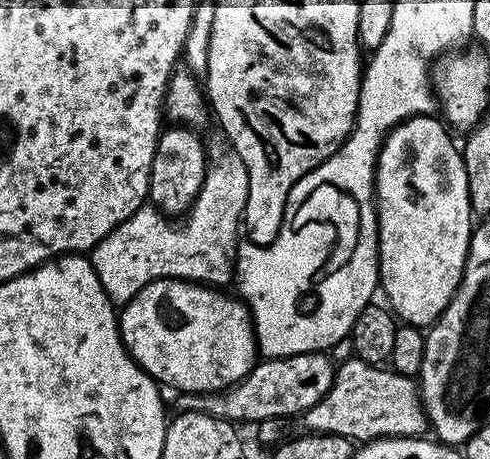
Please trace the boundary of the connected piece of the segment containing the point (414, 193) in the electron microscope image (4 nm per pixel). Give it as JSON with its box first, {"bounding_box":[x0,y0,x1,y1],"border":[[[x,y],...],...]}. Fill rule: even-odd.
{"bounding_box":[375,114,473,329],"border":[[[434,114],[414,115],[411,119],[405,119],[392,127],[387,133],[387,140],[383,142],[383,148],[379,150],[379,160],[375,163],[375,209],[379,213],[379,287],[387,294],[386,302],[390,310],[408,327],[420,329],[430,328],[445,313],[449,301],[453,301],[453,293],[457,293],[457,285],[461,285],[461,277],[465,273],[465,261],[471,244],[473,230],[473,212],[471,198],[469,197],[469,185],[465,177],[465,165],[463,164],[463,152],[451,140],[452,132]]]}

